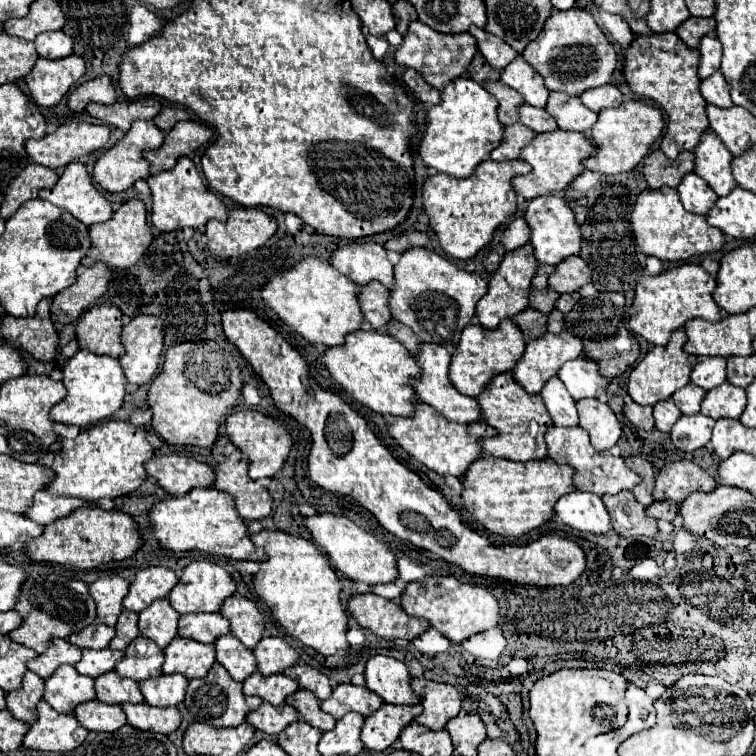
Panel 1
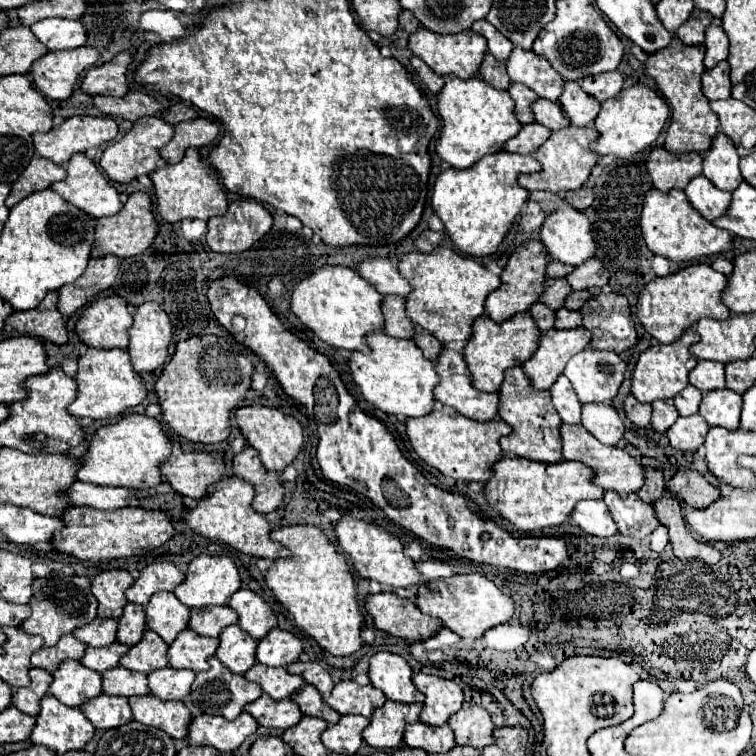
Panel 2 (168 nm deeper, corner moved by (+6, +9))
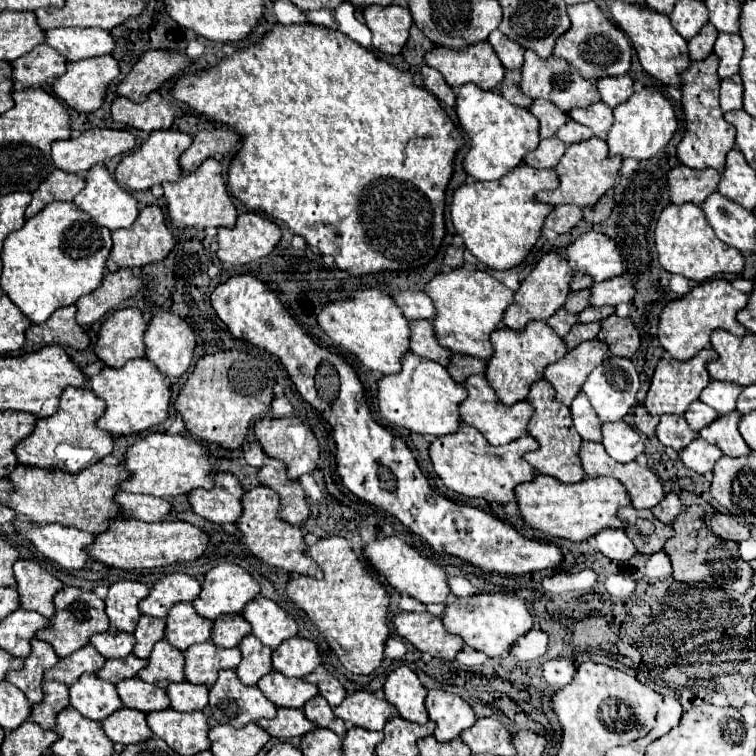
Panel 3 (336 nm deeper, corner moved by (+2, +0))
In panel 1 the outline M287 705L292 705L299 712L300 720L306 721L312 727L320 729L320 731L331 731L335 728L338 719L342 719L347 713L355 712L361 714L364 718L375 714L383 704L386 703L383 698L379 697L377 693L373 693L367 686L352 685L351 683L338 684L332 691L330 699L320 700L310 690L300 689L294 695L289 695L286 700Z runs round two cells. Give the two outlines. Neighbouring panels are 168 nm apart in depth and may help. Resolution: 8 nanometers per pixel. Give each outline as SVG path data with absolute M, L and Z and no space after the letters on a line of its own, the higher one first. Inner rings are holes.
M338 684L332 691L330 699L322 700L322 711L334 715L335 719L342 719L347 713L355 712L364 718L375 714L386 701L373 693L367 686Z
M300 689L294 695L287 697L287 705L292 705L299 712L300 720L306 721L312 727L320 729L320 731L331 731L335 728L337 719L334 715L322 711L321 702L319 698L310 690Z

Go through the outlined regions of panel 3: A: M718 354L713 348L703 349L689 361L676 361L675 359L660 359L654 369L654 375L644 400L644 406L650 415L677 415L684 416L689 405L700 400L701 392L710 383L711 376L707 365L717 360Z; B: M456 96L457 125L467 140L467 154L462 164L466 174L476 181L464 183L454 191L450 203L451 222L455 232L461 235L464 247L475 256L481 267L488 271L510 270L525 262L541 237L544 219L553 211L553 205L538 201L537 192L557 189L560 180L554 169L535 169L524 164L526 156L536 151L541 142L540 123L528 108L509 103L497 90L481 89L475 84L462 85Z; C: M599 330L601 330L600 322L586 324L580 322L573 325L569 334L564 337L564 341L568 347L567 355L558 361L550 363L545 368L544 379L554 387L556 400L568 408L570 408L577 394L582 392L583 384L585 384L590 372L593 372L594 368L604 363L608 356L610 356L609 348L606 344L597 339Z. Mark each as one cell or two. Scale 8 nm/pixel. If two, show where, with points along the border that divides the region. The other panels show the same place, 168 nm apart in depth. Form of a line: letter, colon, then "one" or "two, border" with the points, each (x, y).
A: one
B: two, border (523, 164), (515, 166), (498, 179), (476, 181)
C: two, border (596, 338), (583, 340), (577, 346), (568, 350)

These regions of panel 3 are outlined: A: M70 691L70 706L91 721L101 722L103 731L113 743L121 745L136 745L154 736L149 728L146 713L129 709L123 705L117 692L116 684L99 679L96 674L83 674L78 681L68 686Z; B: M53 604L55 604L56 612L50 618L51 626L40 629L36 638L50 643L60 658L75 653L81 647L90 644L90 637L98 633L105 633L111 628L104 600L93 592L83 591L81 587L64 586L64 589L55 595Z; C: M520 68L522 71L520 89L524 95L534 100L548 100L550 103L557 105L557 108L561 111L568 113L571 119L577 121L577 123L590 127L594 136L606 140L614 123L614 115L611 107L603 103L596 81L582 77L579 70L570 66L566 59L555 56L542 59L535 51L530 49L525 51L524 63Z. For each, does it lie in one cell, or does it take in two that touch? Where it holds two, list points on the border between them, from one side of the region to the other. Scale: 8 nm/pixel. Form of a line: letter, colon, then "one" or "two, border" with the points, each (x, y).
A: two, border (124, 706), (113, 711), (101, 722)
B: one
C: two, border (601, 101), (599, 100), (584, 107), (573, 108), (568, 113)

